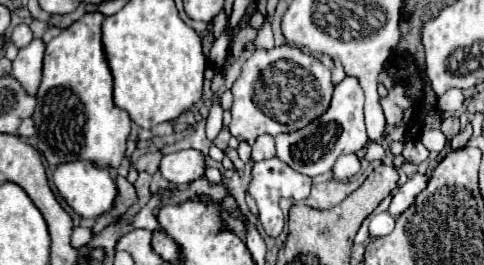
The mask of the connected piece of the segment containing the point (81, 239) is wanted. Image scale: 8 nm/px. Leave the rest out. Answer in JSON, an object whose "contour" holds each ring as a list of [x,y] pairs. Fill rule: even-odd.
{"contour":[[[78,226],[72,234],[72,244],[76,246],[86,246],[90,244],[90,238],[94,236],[94,230],[92,228],[84,228],[84,226]]]}

